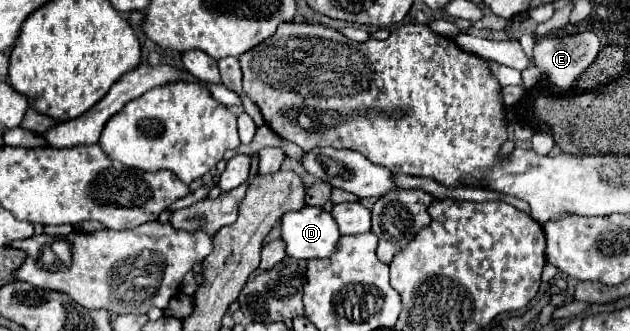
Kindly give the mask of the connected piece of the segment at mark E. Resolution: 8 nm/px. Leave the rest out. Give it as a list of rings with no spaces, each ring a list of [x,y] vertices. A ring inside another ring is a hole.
[[[589,30],[573,34],[573,36],[561,36],[561,38],[543,36],[543,38],[537,38],[535,42],[533,62],[559,90],[569,90],[575,86],[575,80],[583,74],[583,70],[595,60],[599,50],[601,50],[601,40],[595,32],[589,32]]]

